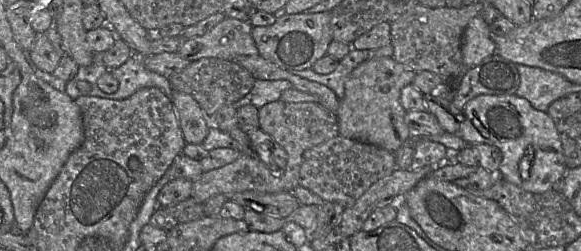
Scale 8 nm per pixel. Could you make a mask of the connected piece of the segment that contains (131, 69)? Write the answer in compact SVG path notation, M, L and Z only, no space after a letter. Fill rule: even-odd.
M133 53L132 56L121 66L107 68L119 82L115 95L108 95L106 98L122 100L132 96L142 88L158 88L170 100L174 92L168 77L148 70L144 64L145 56Z

